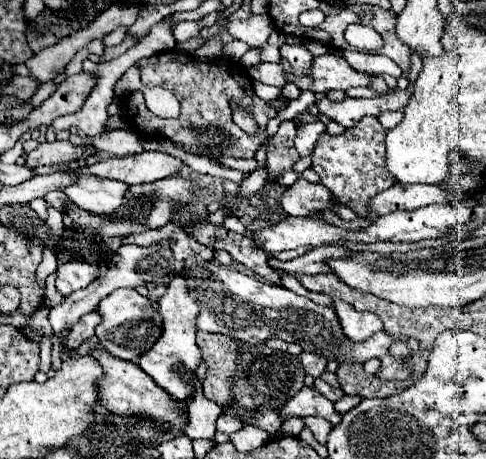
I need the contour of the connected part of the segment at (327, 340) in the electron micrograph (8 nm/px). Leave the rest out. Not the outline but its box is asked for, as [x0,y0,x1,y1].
[181,256,419,382]

